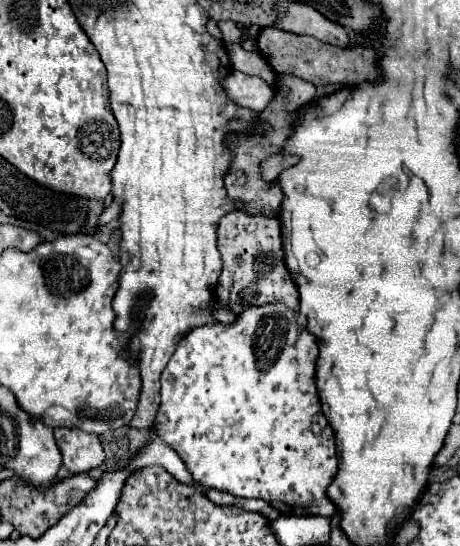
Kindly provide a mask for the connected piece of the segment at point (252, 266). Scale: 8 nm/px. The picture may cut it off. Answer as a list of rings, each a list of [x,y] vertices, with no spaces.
[[[242,211],[228,213],[218,229],[218,247],[224,261],[224,271],[216,285],[216,295],[222,305],[230,305],[236,315],[246,307],[256,307],[280,301],[290,309],[298,309],[300,295],[296,283],[284,265],[280,221],[266,215],[248,215]]]

